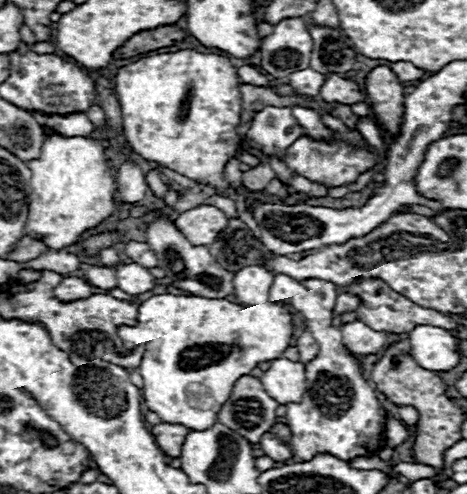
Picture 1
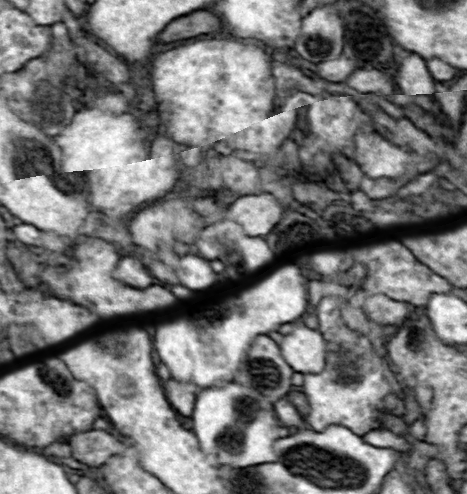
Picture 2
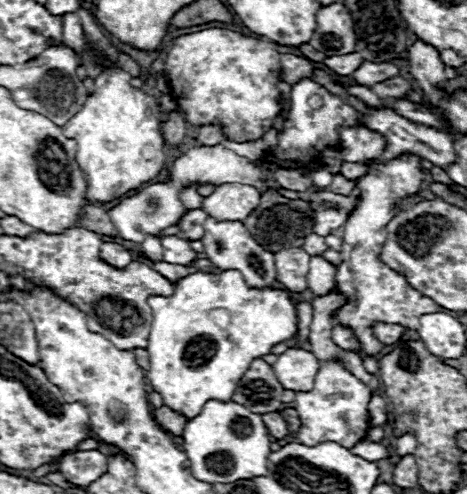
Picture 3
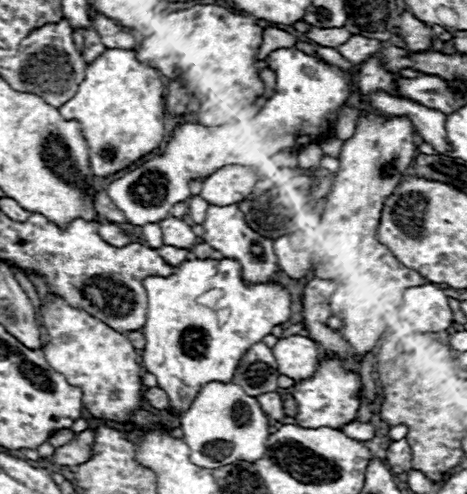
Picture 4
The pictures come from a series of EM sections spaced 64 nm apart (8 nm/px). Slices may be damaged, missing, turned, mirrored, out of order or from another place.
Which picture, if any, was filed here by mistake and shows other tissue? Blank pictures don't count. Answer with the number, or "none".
none

